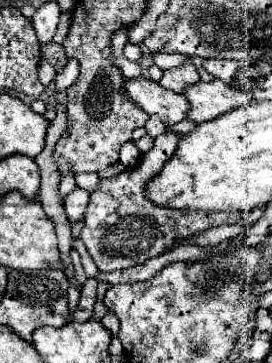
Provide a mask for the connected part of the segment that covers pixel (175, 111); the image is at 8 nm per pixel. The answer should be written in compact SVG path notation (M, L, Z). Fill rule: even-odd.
M146 77L126 79L124 83L130 101L134 101L134 105L144 109L148 115L158 115L162 121L166 121L166 125L174 125L186 117L190 103L184 95L168 91Z

